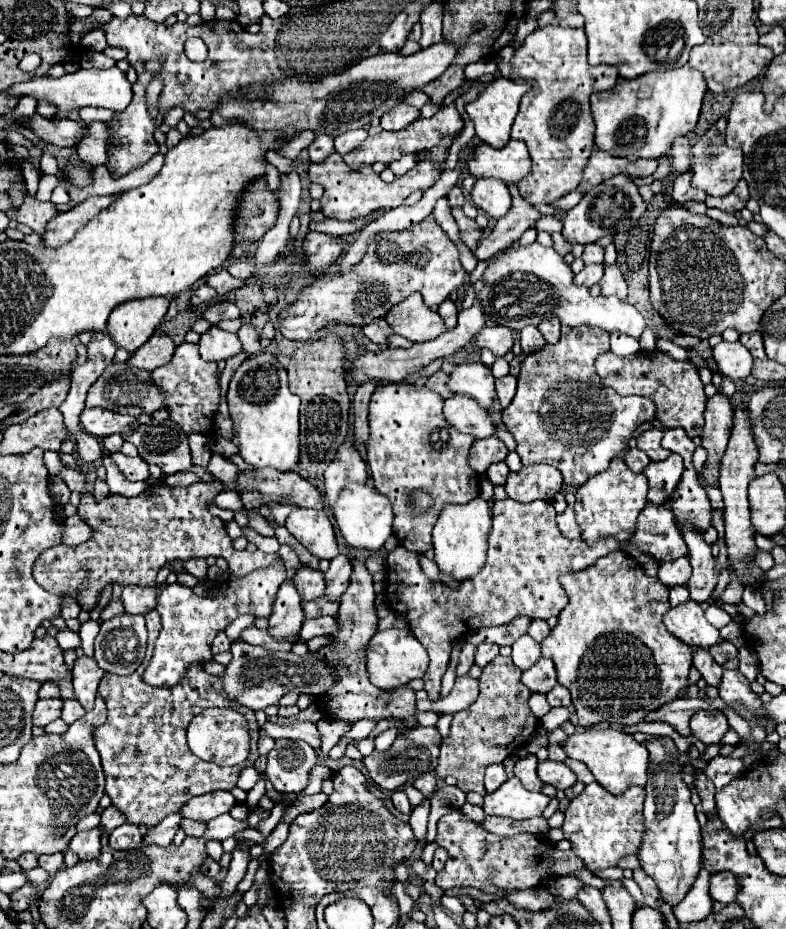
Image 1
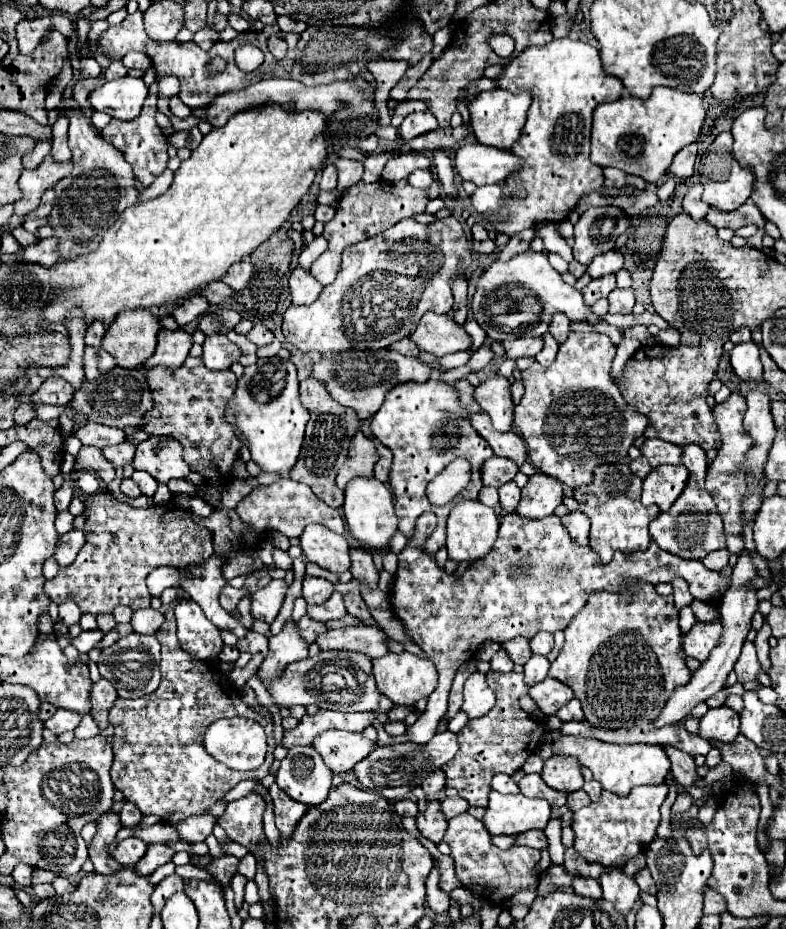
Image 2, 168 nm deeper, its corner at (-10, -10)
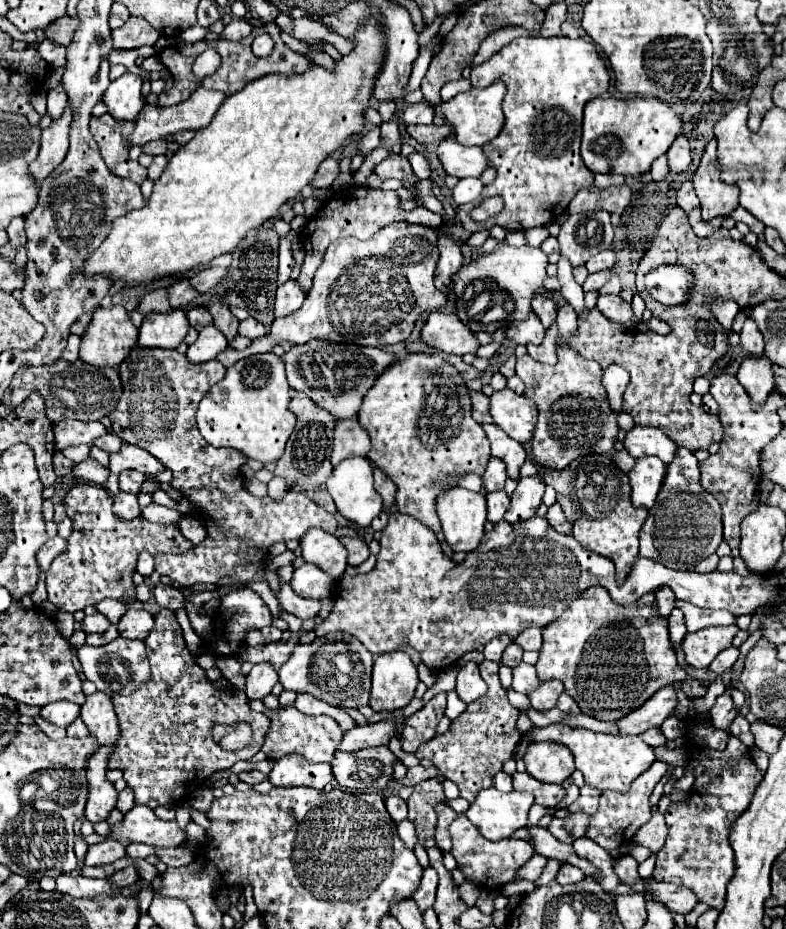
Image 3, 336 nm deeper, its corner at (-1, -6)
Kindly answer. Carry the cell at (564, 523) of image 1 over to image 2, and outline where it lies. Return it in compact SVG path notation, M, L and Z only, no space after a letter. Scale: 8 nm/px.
M572 511L572 513L568 513L566 517L562 517L562 523L566 525L570 537L572 537L576 543L588 545L590 521L588 521L588 517L586 517L582 511Z

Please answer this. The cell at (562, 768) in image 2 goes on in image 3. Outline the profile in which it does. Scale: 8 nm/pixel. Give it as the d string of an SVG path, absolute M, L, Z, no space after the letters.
M555 741L529 743L523 761L527 773L543 783L563 783L575 771L573 753Z

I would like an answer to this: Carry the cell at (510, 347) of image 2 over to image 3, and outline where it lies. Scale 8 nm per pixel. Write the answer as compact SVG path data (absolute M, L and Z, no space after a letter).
M535 313L529 315L527 321L521 321L521 323L515 323L507 329L507 339L513 339L517 341L519 345L527 345L527 343L533 343L533 345L539 345L545 337L547 329L541 325L541 321L537 319Z

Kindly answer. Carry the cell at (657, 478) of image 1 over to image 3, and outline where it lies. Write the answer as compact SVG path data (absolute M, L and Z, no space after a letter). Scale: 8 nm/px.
M657 457L635 459L633 471L629 471L631 483L631 503L633 507L653 507L657 493L661 489L667 465Z

